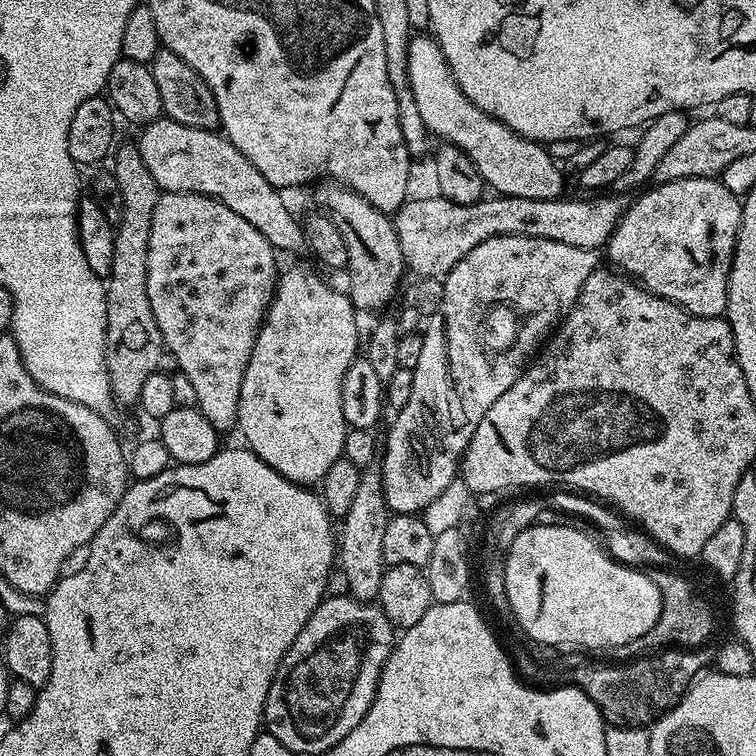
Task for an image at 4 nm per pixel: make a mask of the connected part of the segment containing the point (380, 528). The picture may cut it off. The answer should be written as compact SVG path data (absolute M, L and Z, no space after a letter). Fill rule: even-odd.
M369 466L361 471L357 493L347 514L342 517L338 534L337 563L348 586L349 595L360 603L371 603L379 597L381 578L385 570L382 554L382 539L390 519L388 504L385 502L384 482L380 469Z

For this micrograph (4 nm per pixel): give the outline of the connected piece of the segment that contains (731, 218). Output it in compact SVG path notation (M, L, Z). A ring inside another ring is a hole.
M703 176L656 184L641 191L635 199L608 240L607 263L639 282L648 292L674 302L690 314L702 318L724 316L728 311L728 275L740 229L741 197L731 193L719 179Z

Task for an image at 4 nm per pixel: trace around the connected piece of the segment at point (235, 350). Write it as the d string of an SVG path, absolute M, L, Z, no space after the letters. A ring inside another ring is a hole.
M166 192L158 198L158 206L154 206L154 222L150 222L150 250L148 251L148 269L146 270L146 294L150 294L150 306L154 310L154 322L158 322L158 330L162 330L164 347L169 357L176 359L175 367L194 385L194 390L198 393L196 407L214 426L217 433L224 434L237 427L238 424L238 398L242 390L242 378L246 374L246 366L250 362L250 354L254 350L254 342L258 338L260 324L264 320L264 315L268 313L268 303L276 293L276 282L278 279L278 267L276 268L277 249L272 247L272 243L264 237L246 218L241 218L239 214L234 214L230 206L218 202L209 196L194 194L193 192Z

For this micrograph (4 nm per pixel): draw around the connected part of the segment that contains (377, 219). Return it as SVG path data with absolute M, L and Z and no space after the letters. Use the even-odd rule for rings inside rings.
M320 182L313 188L316 188L312 192L312 200L316 203L313 205L328 216L330 222L338 226L338 234L346 238L346 292L353 308L364 313L376 312L379 308L386 307L395 298L396 291L400 288L400 279L406 276L402 246L398 242L396 226L389 213L378 211L357 192L345 188L342 184Z

